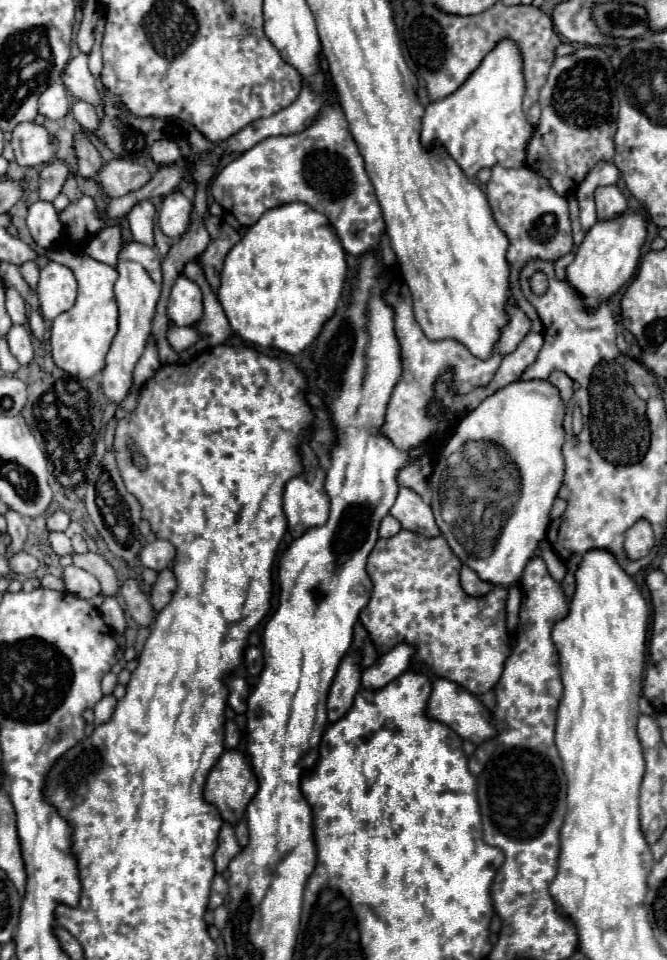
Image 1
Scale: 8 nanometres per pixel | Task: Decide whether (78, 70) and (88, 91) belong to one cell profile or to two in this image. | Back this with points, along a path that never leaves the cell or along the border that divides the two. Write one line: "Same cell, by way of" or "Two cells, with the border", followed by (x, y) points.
Same cell, by way of (88, 81)

